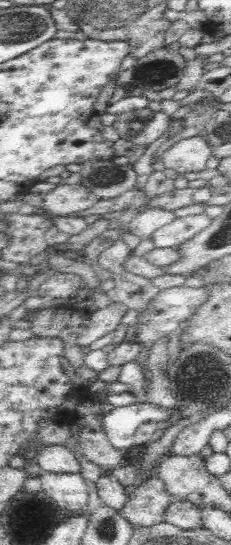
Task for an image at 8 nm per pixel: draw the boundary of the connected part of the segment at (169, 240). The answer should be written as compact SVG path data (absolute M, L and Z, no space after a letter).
M205 213L174 218L174 221L156 229L152 235L155 247L158 249L177 248L193 235L211 224L213 219Z

